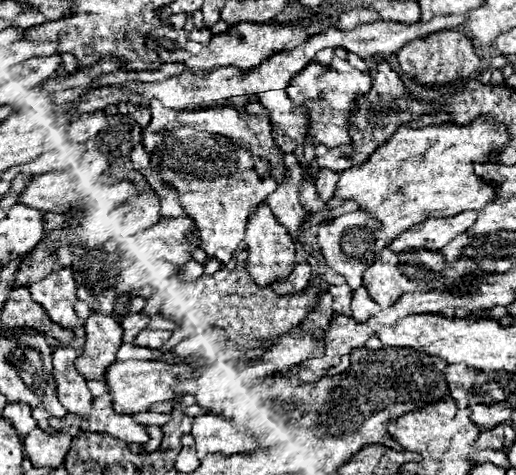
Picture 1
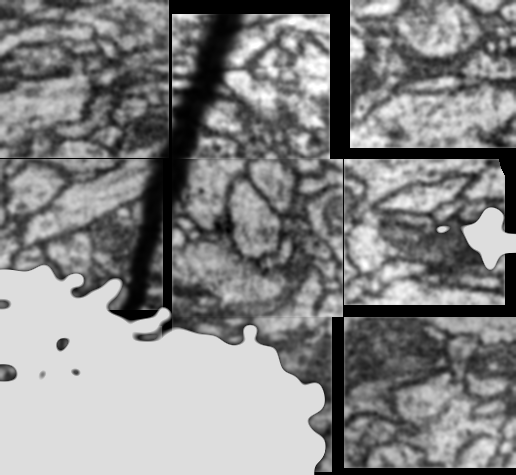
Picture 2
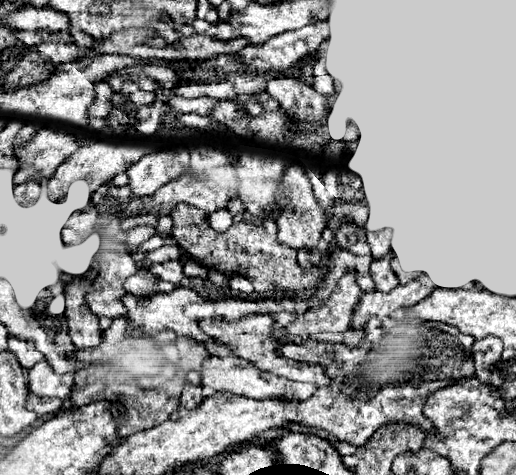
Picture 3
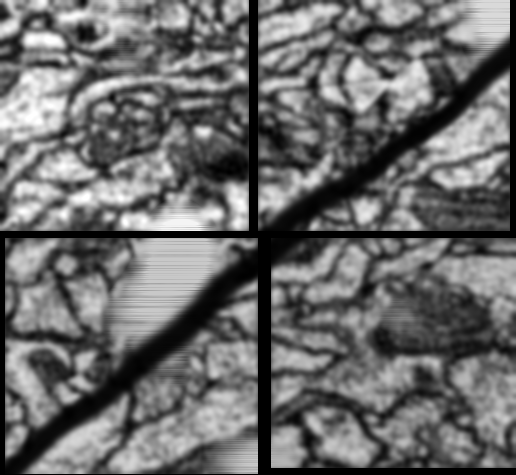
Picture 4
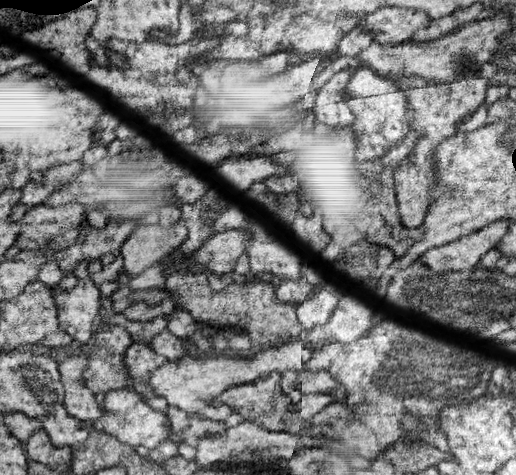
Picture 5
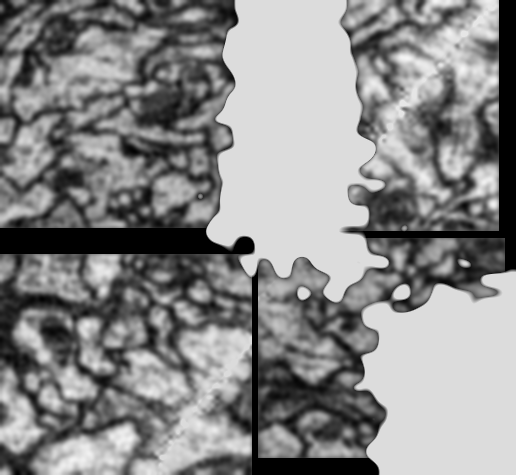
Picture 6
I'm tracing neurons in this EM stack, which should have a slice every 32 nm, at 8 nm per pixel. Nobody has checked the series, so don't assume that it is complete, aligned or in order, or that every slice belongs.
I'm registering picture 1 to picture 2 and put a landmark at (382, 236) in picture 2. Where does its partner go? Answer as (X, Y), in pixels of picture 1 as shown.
(400, 271)

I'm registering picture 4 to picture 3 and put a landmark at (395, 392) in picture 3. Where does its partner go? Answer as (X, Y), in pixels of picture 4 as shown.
(411, 359)

